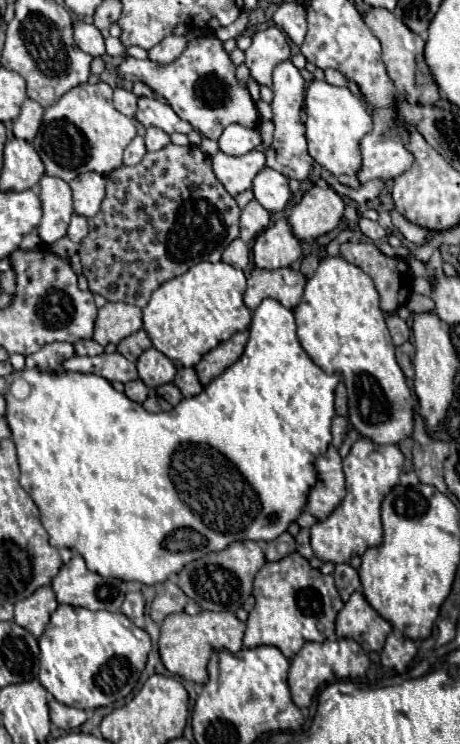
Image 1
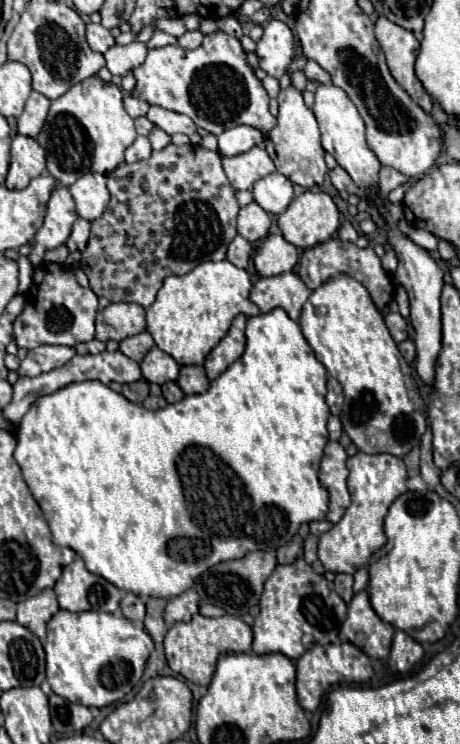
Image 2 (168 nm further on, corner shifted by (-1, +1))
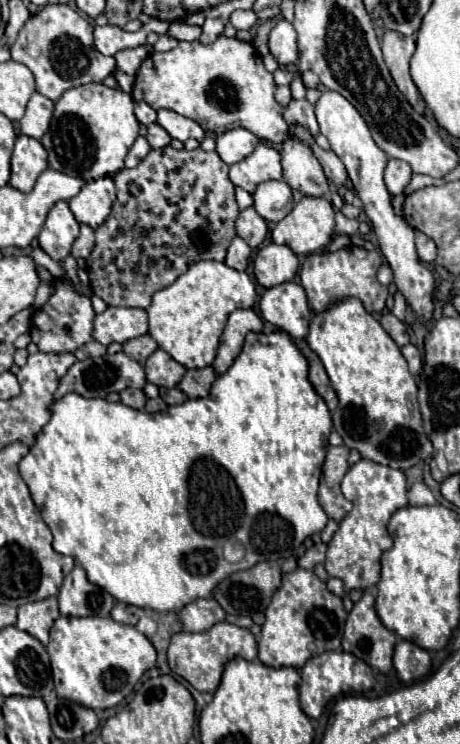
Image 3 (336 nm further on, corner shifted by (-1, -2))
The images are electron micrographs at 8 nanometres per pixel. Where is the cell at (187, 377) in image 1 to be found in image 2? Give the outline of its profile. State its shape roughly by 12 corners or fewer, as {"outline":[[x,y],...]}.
{"outline":[[183,366],[177,384],[185,394],[209,388],[203,366]]}

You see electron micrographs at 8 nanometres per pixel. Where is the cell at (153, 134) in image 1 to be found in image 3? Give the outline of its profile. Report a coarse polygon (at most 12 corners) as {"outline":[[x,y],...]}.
{"outline":[[161,125],[149,127],[147,141],[153,149],[169,145],[171,137]]}

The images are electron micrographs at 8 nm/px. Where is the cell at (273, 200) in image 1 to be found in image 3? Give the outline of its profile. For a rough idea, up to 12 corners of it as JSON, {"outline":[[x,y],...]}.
{"outline":[[265,181],[253,207],[265,221],[281,221],[293,209],[285,181]]}

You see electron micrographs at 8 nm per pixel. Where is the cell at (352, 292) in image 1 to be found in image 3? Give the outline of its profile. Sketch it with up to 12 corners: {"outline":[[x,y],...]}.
{"outline":[[359,299],[305,341],[339,397],[333,427],[401,471],[431,453],[415,377]]}

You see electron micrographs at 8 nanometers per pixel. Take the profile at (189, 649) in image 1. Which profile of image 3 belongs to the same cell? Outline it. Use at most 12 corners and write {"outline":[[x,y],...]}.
{"outline":[[215,623],[179,631],[167,649],[171,671],[213,693],[223,665],[257,657],[249,629]]}

